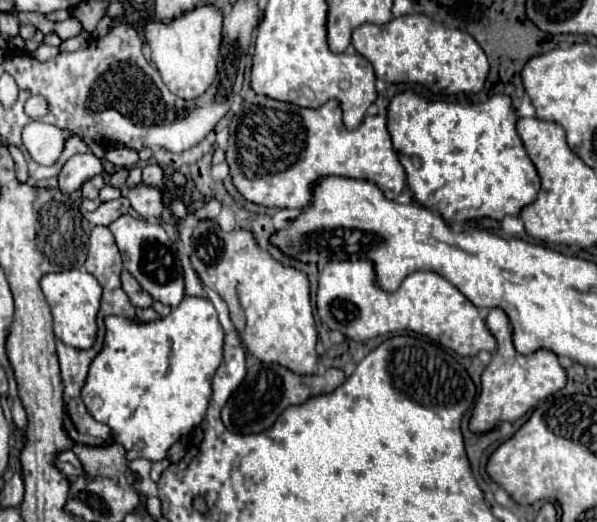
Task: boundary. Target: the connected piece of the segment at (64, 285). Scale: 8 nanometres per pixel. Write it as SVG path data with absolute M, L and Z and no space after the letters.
M66 270L60 274L46 274L42 280L42 292L46 296L46 302L52 310L54 316L54 334L58 340L62 340L64 344L78 348L78 350L88 350L98 334L98 326L96 326L96 316L100 310L100 302L102 302L102 286L98 284L98 280L88 274L86 270Z

